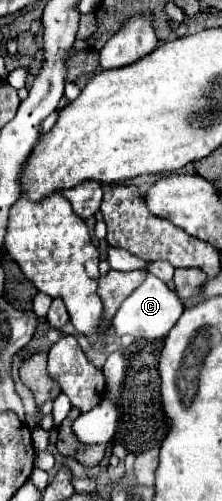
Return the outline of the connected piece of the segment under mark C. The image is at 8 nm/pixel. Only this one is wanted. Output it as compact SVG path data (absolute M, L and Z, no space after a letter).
M147 273L145 281L123 301L111 325L115 327L115 333L119 337L129 333L139 339L161 339L171 331L171 327L177 323L181 313L183 313L183 303L177 297L177 293L169 291L167 285L159 277L155 277L153 273Z

